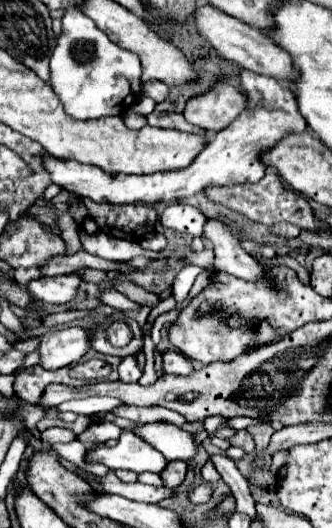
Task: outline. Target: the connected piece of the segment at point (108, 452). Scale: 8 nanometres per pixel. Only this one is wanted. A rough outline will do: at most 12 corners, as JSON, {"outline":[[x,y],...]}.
{"outline":[[122,431],[114,447],[88,453],[108,469],[162,473],[168,465],[152,445]]}

